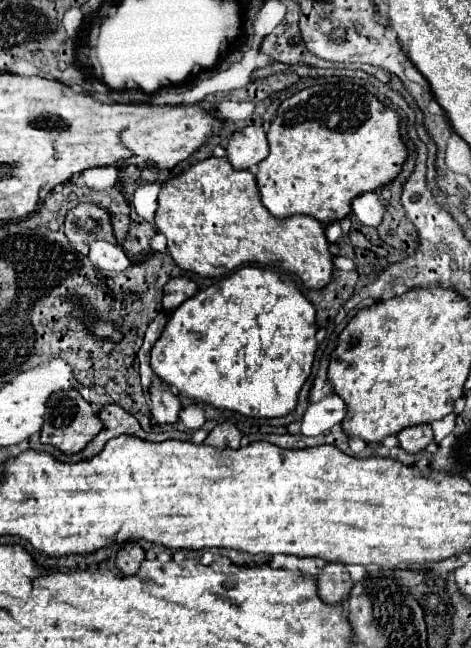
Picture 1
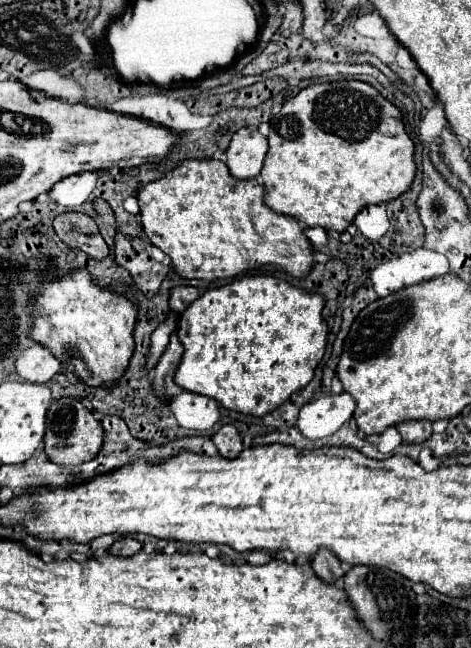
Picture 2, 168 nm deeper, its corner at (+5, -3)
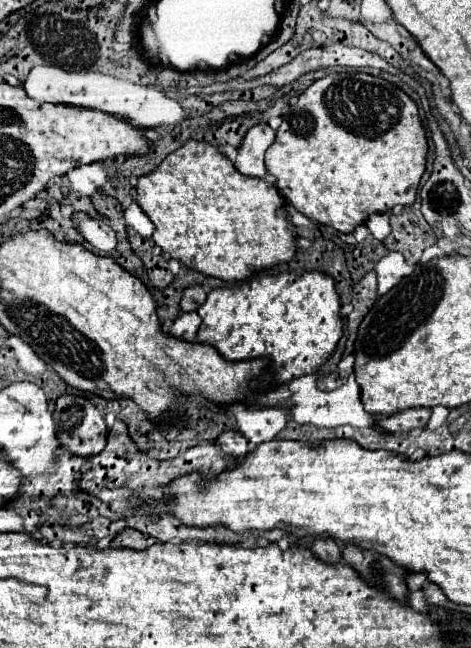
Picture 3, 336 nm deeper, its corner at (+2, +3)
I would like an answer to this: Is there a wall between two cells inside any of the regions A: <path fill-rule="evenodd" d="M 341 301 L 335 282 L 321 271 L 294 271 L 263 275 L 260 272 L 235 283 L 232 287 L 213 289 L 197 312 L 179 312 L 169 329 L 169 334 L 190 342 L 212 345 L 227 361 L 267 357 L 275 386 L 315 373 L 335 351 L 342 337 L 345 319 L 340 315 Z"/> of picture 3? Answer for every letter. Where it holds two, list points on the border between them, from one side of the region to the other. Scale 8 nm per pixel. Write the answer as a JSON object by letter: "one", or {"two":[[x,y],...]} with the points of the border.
{"A":{"two":[[197,311],[201,319],[196,334],[197,341]]}}

